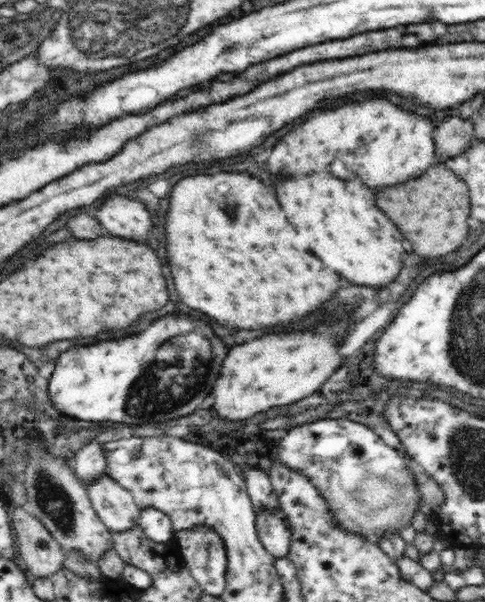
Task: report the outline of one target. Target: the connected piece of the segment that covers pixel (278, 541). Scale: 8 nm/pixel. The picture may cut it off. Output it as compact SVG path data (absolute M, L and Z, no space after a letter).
M257 510L256 529L266 551L276 558L284 558L290 548L290 529L285 514L278 510Z

